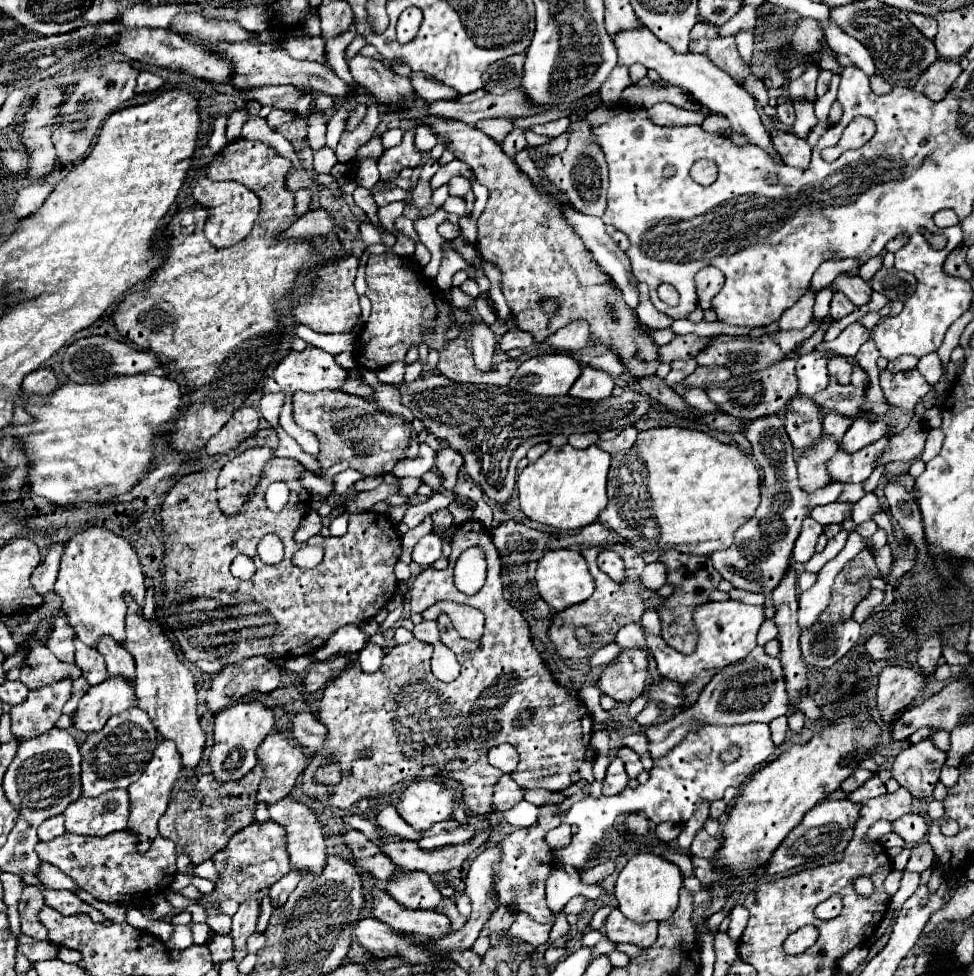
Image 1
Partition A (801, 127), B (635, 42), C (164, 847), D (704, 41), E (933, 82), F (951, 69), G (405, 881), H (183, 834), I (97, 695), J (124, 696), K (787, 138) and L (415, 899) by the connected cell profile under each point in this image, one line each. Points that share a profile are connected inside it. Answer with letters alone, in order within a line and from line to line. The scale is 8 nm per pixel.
A
B
C
D
E F
G L
H
I J
K

